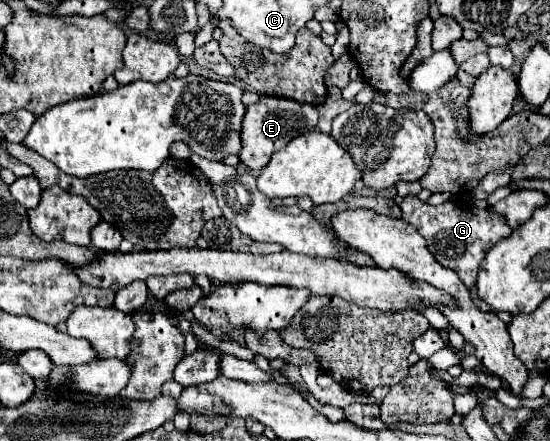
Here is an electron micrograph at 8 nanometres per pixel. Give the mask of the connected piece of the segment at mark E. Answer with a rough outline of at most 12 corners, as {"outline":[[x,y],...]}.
{"outline":[[261,95],[237,157],[259,171],[317,127],[315,105]]}

